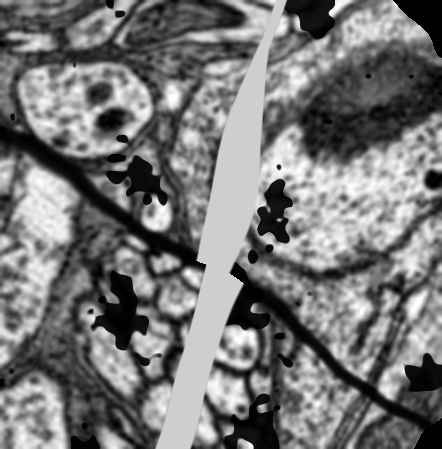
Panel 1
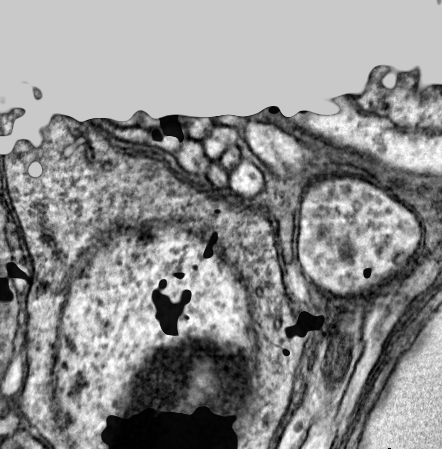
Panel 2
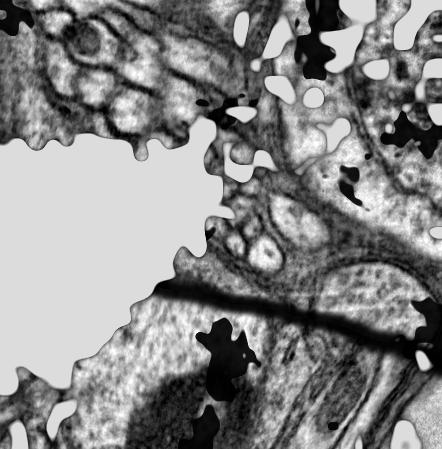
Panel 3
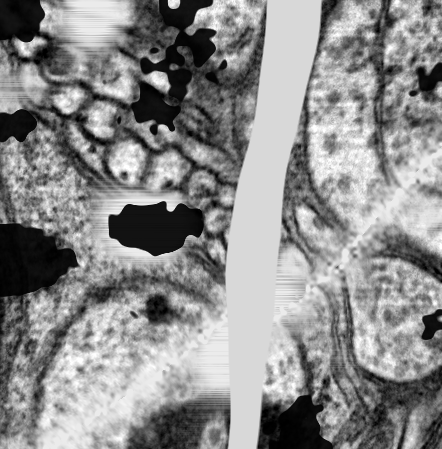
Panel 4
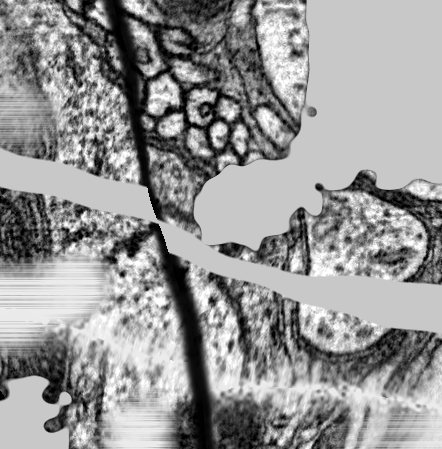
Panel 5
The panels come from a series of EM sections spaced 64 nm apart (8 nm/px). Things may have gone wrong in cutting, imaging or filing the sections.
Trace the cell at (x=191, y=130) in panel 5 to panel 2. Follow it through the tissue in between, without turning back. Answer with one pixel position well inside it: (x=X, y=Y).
(x=191, y=156)

